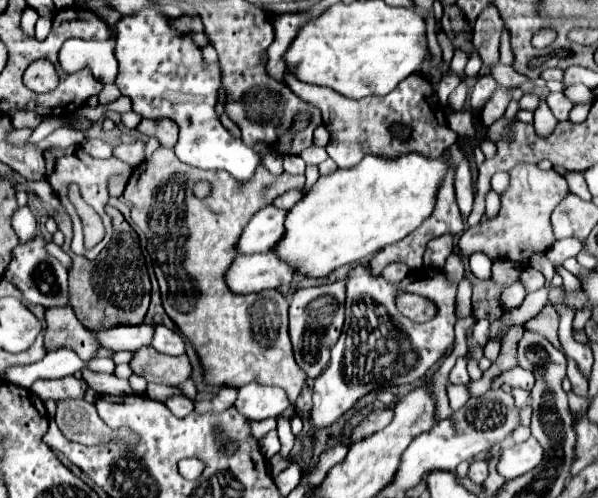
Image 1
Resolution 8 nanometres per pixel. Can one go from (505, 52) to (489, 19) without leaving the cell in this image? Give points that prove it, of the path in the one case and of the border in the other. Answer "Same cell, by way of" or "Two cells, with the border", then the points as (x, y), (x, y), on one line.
Two cells, with the border (499, 63), (500, 38), (504, 24)

